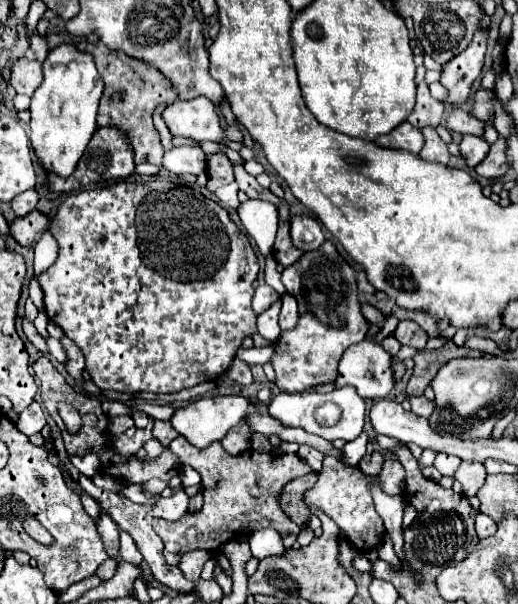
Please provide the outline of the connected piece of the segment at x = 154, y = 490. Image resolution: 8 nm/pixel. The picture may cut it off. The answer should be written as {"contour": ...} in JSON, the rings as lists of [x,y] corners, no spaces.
{"contour":[[[155,478],[142,484],[144,492],[148,495],[160,495],[167,486],[168,482]]]}

